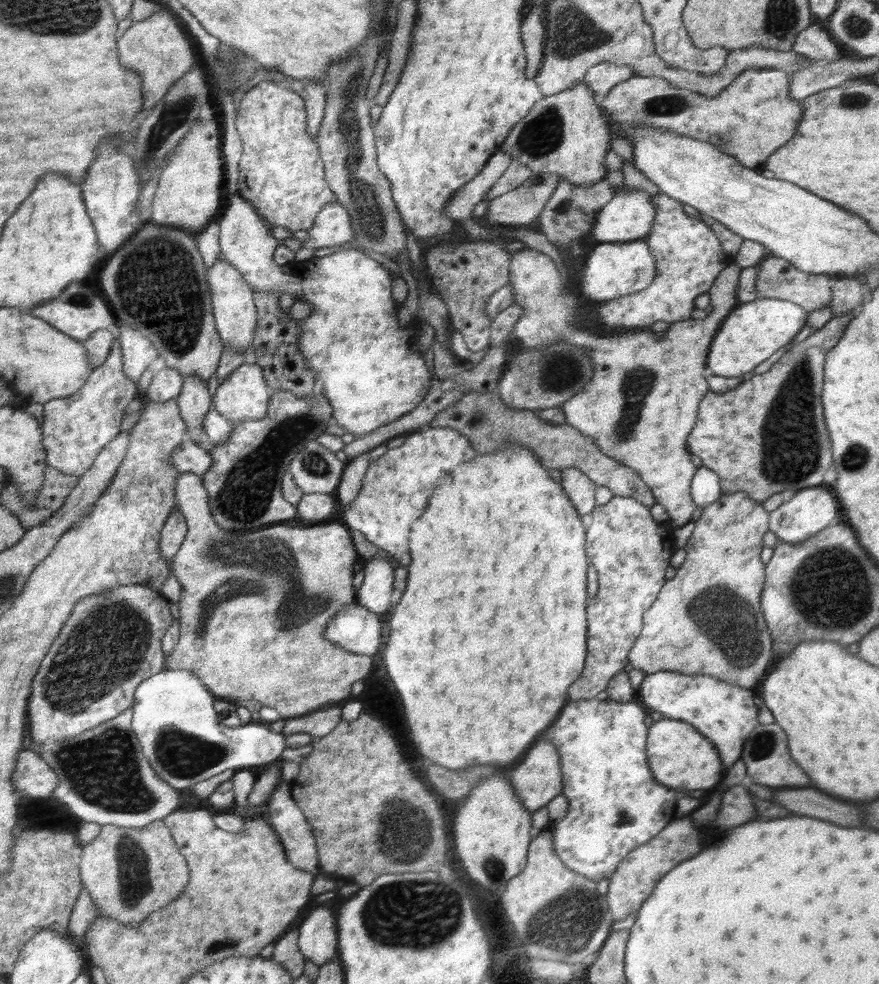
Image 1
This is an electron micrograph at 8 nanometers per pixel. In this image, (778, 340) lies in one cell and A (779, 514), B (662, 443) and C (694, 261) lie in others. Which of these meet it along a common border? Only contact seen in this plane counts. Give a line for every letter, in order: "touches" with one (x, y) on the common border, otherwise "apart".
A: apart
B: touches (713, 339)
C: apart

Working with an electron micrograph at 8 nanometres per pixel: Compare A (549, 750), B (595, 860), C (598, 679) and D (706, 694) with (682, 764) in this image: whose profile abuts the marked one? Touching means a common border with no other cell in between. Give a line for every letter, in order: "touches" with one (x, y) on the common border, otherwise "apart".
A: apart
B: touches (651, 772)
C: apart
D: touches (704, 736)

